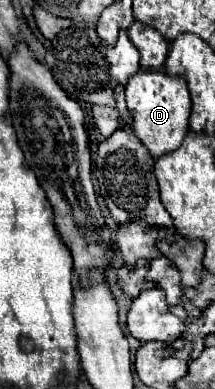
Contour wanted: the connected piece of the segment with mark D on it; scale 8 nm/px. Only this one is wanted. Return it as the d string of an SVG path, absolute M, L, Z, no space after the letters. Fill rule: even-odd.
M140 68L126 84L126 104L134 116L132 130L154 158L180 146L184 132L188 132L190 118L190 92L182 76L170 76L164 70Z

